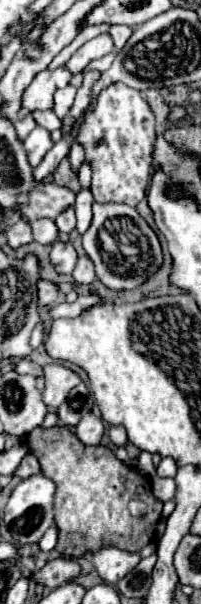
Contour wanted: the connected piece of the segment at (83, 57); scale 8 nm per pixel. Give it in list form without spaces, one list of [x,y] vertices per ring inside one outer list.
[[[99,34],[97,38],[89,40],[87,44],[83,44],[71,58],[69,62],[65,64],[65,68],[71,72],[71,74],[79,74],[91,60],[95,58],[103,58],[105,54],[113,52],[113,40],[109,34]]]

